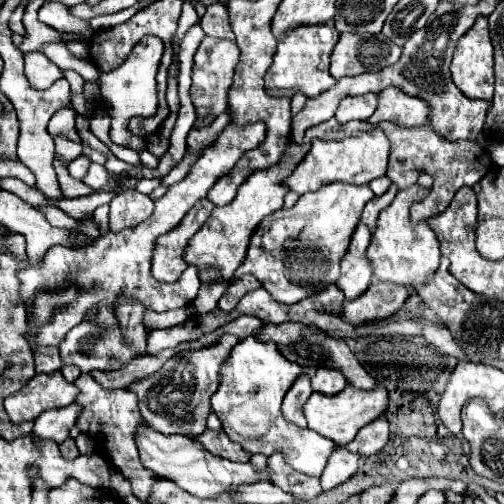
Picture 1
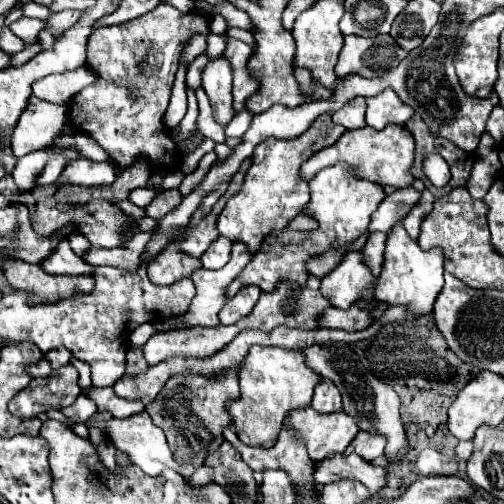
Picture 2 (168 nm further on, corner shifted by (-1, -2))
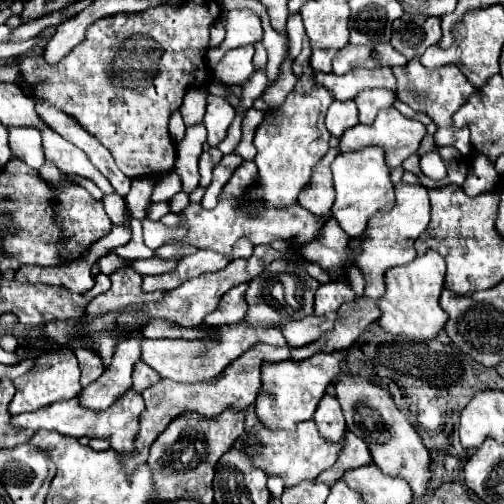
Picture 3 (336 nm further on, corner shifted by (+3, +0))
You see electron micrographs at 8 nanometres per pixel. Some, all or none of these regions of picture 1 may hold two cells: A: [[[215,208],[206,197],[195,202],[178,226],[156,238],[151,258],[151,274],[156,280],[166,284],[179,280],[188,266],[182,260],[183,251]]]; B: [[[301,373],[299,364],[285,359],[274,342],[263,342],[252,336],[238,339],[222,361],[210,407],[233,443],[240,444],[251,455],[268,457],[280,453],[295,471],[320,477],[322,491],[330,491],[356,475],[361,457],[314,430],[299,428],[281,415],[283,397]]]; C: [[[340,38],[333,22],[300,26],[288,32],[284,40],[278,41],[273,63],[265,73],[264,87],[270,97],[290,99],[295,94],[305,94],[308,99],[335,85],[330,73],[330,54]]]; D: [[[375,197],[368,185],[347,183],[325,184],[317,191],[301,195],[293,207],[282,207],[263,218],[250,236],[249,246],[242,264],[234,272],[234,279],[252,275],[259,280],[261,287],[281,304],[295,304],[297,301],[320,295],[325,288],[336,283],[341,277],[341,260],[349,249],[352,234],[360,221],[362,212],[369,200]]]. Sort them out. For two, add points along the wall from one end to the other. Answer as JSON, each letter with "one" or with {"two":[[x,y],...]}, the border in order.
{"A":"one","B":{"two":[[334,443],[331,453],[320,473],[320,477]]},"C":"one","D":"one"}

